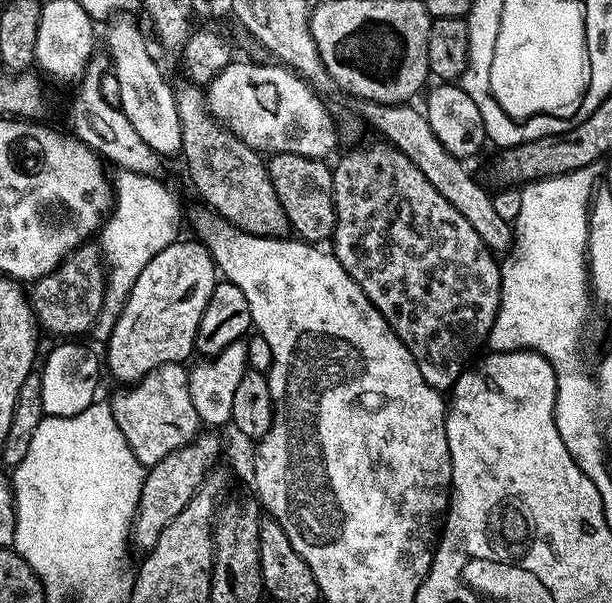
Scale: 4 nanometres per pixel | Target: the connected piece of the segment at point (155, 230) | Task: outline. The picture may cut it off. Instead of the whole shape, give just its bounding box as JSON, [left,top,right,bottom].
[94,172,181,343]

